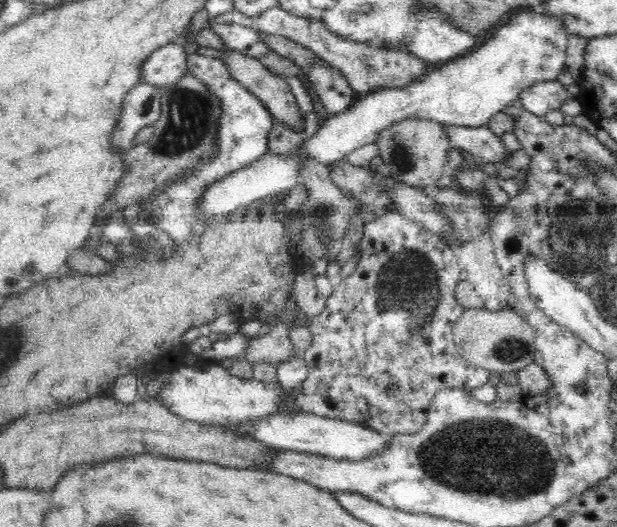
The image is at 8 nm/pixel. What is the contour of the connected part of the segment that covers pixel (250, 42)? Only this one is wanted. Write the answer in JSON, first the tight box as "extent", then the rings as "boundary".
{"extent":[210,23,270,58],"boundary":[[[218,23],[210,27],[223,41],[229,50],[241,52],[254,58],[266,56],[270,49],[260,38],[261,32],[234,23]]]}

